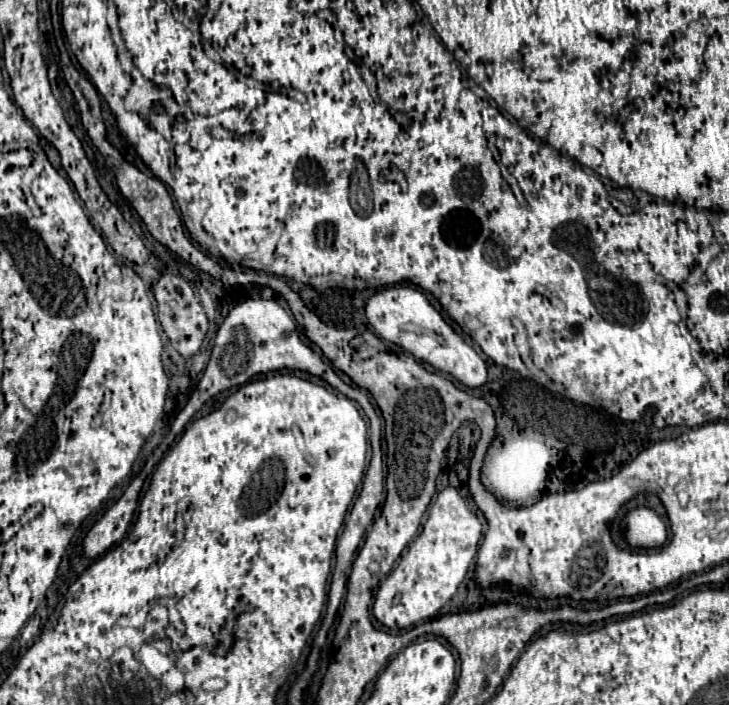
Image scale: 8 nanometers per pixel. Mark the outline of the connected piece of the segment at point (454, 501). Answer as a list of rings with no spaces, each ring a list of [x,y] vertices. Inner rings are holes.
[[[453,486],[439,492],[421,534],[401,556],[395,570],[380,583],[373,616],[393,630],[396,627],[408,629],[435,616],[465,580],[467,570],[477,556],[481,536],[483,524],[477,514],[469,510],[465,498]]]

